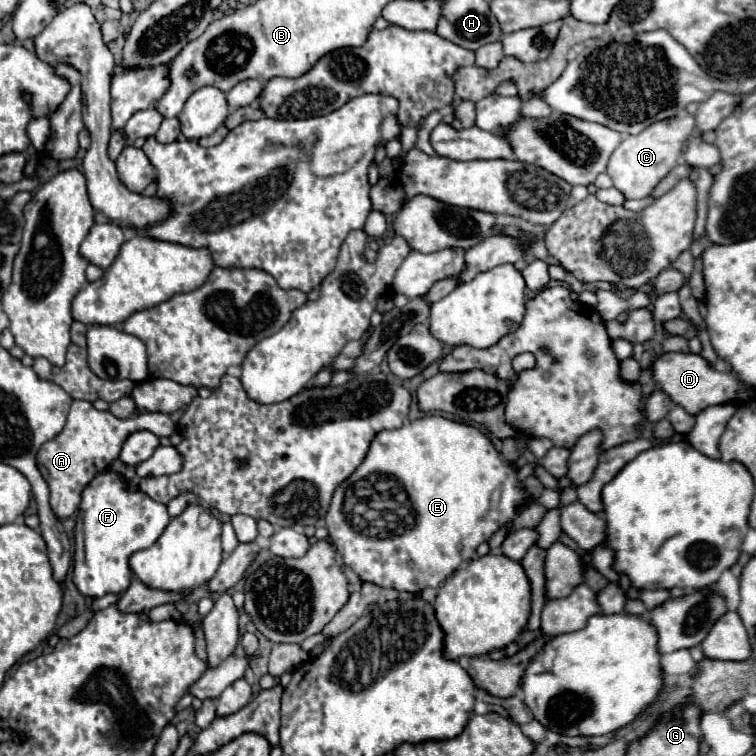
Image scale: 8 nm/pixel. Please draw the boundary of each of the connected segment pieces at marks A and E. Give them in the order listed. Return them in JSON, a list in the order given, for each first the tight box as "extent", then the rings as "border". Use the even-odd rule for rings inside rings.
[{"extent":[38,400,176,518],"border":[[[84,400],[72,402],[64,430],[38,450],[38,468],[50,486],[50,506],[58,518],[70,518],[74,514],[74,510],[80,504],[84,488],[98,474],[110,468],[110,464],[116,460],[116,454],[120,454],[126,436],[136,430],[148,430],[162,438],[176,432],[176,424],[168,414],[162,412],[140,412],[132,418],[116,418],[108,410],[106,412],[96,410],[90,402]]]},{"extent":[324,416,526,592],"border":[[[426,416],[398,430],[382,430],[374,436],[362,464],[336,488],[324,520],[344,564],[350,566],[362,582],[394,588],[398,592],[420,592],[428,586],[438,588],[460,564],[472,560],[482,542],[490,540],[502,524],[514,520],[514,508],[524,496],[526,492],[520,490],[514,468],[498,456],[490,440],[478,428],[442,416]],[[384,500],[390,500],[390,510],[384,504],[378,516],[370,520],[370,512]],[[390,514],[412,514],[414,522],[398,528],[398,520]]]}]

